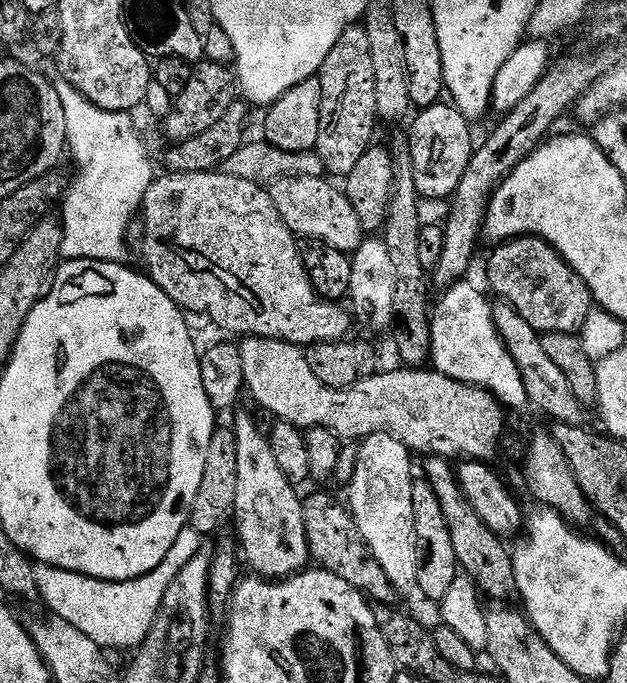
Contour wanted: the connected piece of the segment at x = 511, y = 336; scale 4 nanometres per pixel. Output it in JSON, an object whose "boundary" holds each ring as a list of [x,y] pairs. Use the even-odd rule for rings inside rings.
{"boundary":[[[503,302],[492,304],[492,318],[506,350],[514,358],[522,374],[529,405],[533,409],[536,407],[538,411],[545,412],[550,418],[549,421],[570,426],[583,425],[586,406],[578,398],[574,398],[574,390],[570,390],[566,374],[562,374],[562,370],[558,370],[555,362],[550,362],[546,350],[542,350],[541,333],[536,332],[534,326],[530,326],[530,322],[526,322],[526,318],[522,318],[522,314],[514,310],[514,306]]]}

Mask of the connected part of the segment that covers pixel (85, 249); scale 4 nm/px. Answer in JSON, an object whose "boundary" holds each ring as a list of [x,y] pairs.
{"boundary":[[[63,78],[55,81],[58,90],[58,98],[62,98],[62,110],[66,114],[66,138],[70,156],[76,159],[80,167],[80,173],[74,176],[70,187],[62,201],[64,216],[62,223],[64,233],[62,234],[61,257],[64,260],[114,260],[123,261],[124,257],[124,235],[128,227],[133,227],[138,213],[144,203],[146,190],[150,190],[154,179],[152,172],[152,160],[148,157],[148,148],[136,137],[136,128],[132,125],[132,116],[127,112],[107,112],[94,102],[90,102],[70,82]]]}

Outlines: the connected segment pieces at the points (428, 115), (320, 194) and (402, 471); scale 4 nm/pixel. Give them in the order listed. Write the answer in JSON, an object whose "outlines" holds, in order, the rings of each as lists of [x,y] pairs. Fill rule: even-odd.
{"outlines":[[[[448,102],[419,109],[415,116],[416,121],[413,122],[412,129],[406,133],[406,139],[414,166],[416,193],[424,202],[447,201],[458,190],[458,182],[462,182],[462,174],[466,174],[466,166],[470,166],[470,158],[474,151],[473,125]]],[[[287,176],[277,180],[270,188],[274,210],[278,210],[282,222],[286,222],[292,235],[300,240],[321,240],[326,242],[326,246],[334,246],[334,250],[339,252],[354,253],[366,239],[362,222],[358,222],[358,214],[354,214],[354,206],[350,206],[343,191],[337,185],[335,188],[327,182],[332,183],[324,176]]],[[[376,432],[359,441],[358,462],[352,483],[347,485],[347,507],[356,520],[372,557],[386,570],[397,593],[413,591],[418,582],[418,542],[414,530],[413,453],[388,432]]]]}

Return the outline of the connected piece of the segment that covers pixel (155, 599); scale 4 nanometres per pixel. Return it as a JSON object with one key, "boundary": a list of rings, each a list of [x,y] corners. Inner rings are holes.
{"boundary":[[[190,526],[184,528],[182,534],[178,534],[178,542],[170,546],[170,554],[166,554],[166,558],[162,558],[162,562],[150,570],[150,574],[133,580],[99,580],[37,563],[34,567],[36,591],[55,619],[70,622],[70,626],[78,626],[78,630],[82,630],[82,634],[86,634],[86,638],[90,638],[90,642],[94,642],[101,650],[136,650],[150,634],[162,600],[166,598],[166,590],[170,590],[170,582],[174,582],[174,578],[178,578],[178,570],[182,570],[182,566],[186,566],[186,562],[190,562],[190,558],[202,550],[200,543],[202,537],[198,530]]]}

